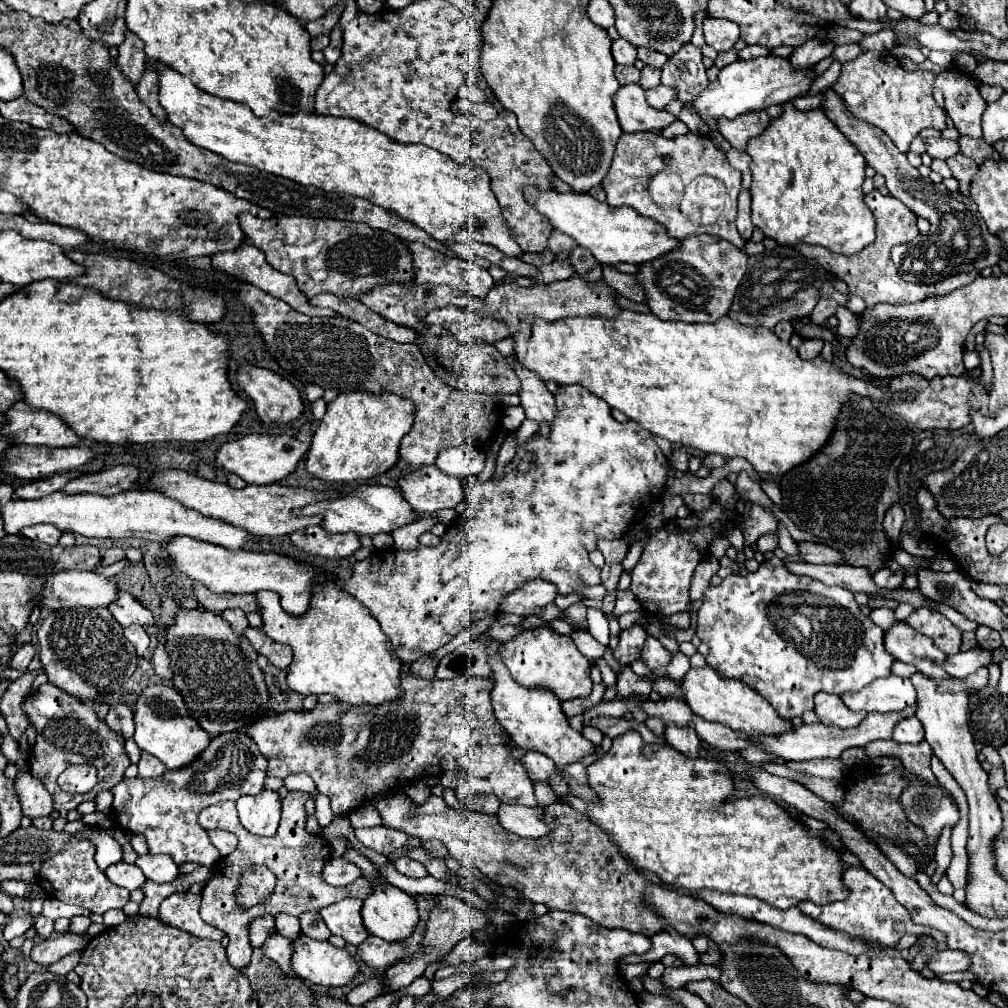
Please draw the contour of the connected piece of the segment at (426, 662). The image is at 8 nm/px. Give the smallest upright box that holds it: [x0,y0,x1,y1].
[409,657,437,677]

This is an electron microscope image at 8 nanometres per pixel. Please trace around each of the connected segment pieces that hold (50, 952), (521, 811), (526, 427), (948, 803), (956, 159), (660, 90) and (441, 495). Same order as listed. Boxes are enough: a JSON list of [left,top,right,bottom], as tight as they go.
[[31,933,87,965],[497,803,549,837],[515,419,539,447],[901,779,959,843],[947,153,977,195],[645,85,675,109],[399,465,465,513]]

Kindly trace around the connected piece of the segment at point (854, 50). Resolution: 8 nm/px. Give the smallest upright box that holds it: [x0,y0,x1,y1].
[833,45,863,63]

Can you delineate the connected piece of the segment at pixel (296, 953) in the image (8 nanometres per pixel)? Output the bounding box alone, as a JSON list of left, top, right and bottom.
[291,933,359,987]

